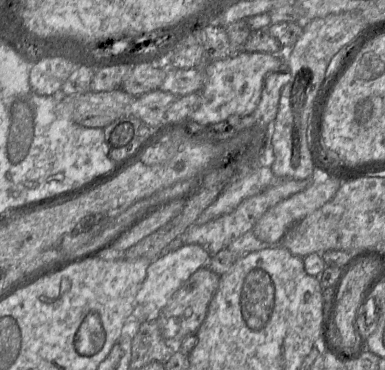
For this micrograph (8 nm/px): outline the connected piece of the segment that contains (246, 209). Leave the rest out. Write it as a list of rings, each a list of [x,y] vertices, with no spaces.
[[[315,171],[311,179],[305,180],[281,180],[278,185],[270,187],[260,194],[245,199],[230,214],[221,216],[204,225],[192,225],[181,236],[184,245],[198,244],[205,248],[211,256],[215,256],[219,251],[226,249],[234,240],[243,234],[251,231],[258,220],[273,206],[289,197],[305,190],[312,181],[318,178]]]

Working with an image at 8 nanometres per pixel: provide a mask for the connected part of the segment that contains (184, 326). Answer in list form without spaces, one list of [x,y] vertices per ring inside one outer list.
[[[202,267],[193,273],[173,294],[157,318],[161,335],[167,342],[178,344],[185,336],[197,333],[206,318],[209,304],[218,288],[219,281],[219,275],[208,267]]]

